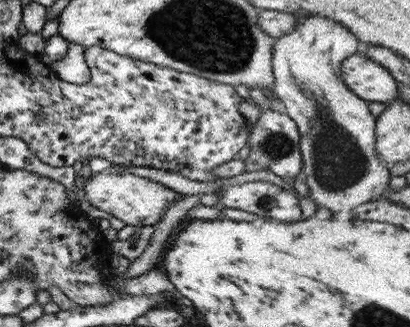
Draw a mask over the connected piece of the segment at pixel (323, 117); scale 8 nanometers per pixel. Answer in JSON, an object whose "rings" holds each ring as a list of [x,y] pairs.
{"rings":[[[297,16],[297,26],[291,32],[279,36],[271,44],[271,72],[273,94],[282,105],[281,110],[293,121],[299,132],[301,172],[309,198],[316,205],[331,213],[353,209],[379,200],[391,176],[389,167],[375,153],[375,117],[369,113],[367,102],[357,97],[341,79],[339,66],[345,58],[360,51],[357,38],[341,24],[323,16]]]}

